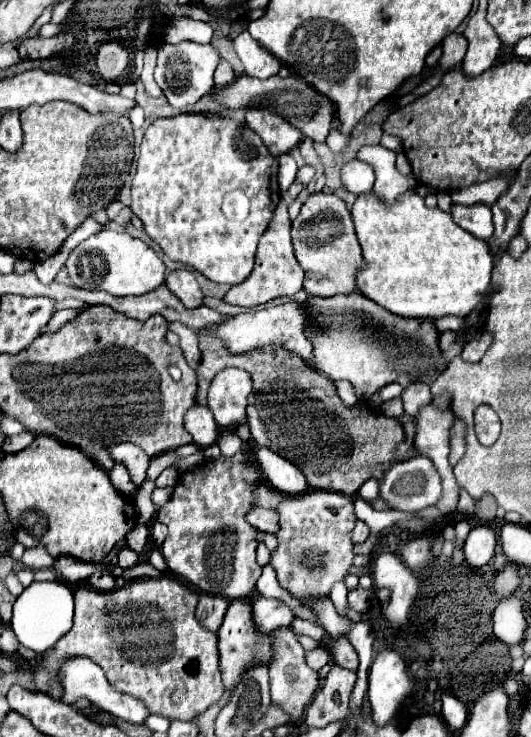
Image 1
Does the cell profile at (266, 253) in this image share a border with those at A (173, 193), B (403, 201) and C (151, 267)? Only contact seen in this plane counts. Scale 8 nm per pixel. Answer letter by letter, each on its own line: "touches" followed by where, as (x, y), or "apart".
A: touches (258, 242)
B: apart
C: apart

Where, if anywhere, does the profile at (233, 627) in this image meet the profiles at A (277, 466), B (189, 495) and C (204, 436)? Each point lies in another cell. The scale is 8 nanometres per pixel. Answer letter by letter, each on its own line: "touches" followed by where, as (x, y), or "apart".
A: apart
B: touches (240, 598)
C: apart

